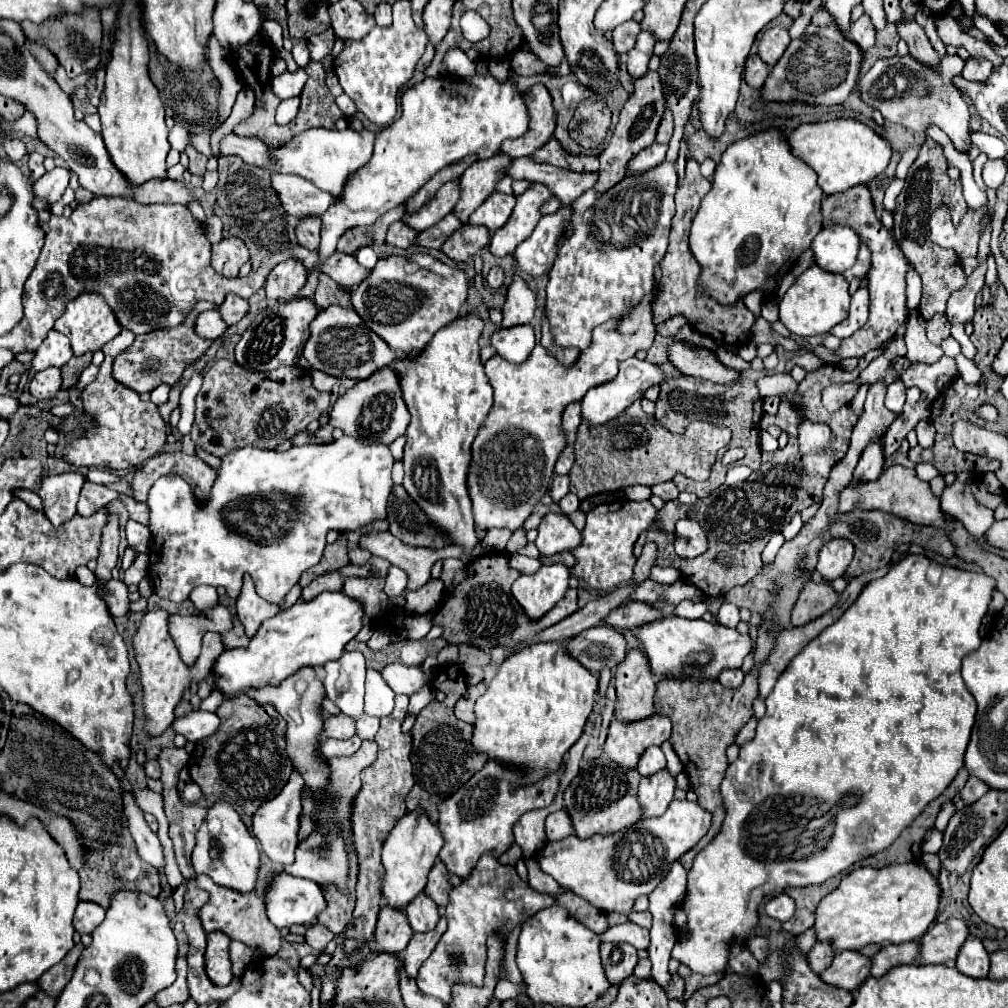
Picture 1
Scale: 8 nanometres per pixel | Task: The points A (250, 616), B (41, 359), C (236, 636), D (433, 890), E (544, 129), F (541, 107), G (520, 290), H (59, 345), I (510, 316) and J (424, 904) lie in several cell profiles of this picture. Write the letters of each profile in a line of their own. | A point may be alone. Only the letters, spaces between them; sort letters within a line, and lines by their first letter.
A
B H
C
D
E F
G I
J

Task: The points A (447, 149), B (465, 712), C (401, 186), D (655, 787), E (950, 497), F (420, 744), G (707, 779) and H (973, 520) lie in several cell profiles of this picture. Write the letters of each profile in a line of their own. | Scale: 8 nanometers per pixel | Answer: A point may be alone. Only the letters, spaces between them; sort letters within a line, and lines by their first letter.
A C
B
D
E H
F
G

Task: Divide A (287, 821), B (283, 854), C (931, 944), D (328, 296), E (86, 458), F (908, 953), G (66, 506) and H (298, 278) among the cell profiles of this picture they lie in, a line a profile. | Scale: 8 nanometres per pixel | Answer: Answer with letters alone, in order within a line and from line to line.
A B
C
D
E
F
G
H

